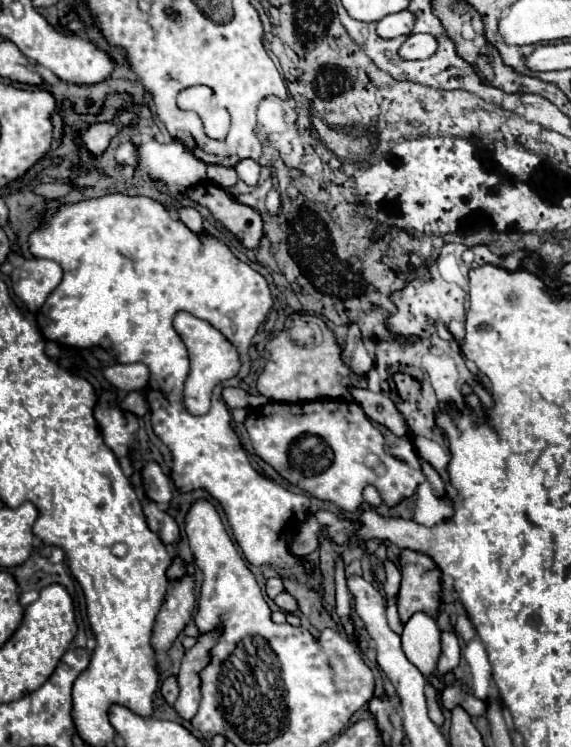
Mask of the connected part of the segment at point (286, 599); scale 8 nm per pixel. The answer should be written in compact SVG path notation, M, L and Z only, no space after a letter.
M281 592L273 602L275 602L281 610L285 610L285 612L297 610L297 602L295 602L295 598L293 598L289 592Z

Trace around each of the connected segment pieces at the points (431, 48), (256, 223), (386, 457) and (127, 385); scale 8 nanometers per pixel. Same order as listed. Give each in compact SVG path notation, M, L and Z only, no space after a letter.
M409 34L409 38L401 46L401 58L409 60L429 58L435 52L437 52L437 38L433 34Z
M209 180L201 182L201 186L193 186L187 190L189 198L209 208L209 212L231 230L245 248L257 248L263 238L263 220L257 210L237 204L231 194L221 190L219 186L209 184Z
M317 400L317 402L299 402L299 404L279 404L269 402L261 408L249 410L245 418L245 428L255 448L255 454L273 466L285 480L299 486L303 492L333 502L345 512L355 512L363 504L363 488L373 484L387 506L397 504L403 498L413 496L415 488L425 480L421 470L415 470L401 462L399 458L385 452L383 434L371 424L363 408L347 400Z
M115 364L106 367L103 374L117 390L143 390L149 384L149 368L145 364Z

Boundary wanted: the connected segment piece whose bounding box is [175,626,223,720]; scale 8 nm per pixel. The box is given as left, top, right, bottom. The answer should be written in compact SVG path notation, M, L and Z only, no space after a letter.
M217 626L197 638L197 644L185 652L181 660L181 672L179 672L179 698L175 702L175 710L181 714L181 718L191 720L199 708L201 702L201 672L211 662L211 650L219 642L223 634L223 626Z

